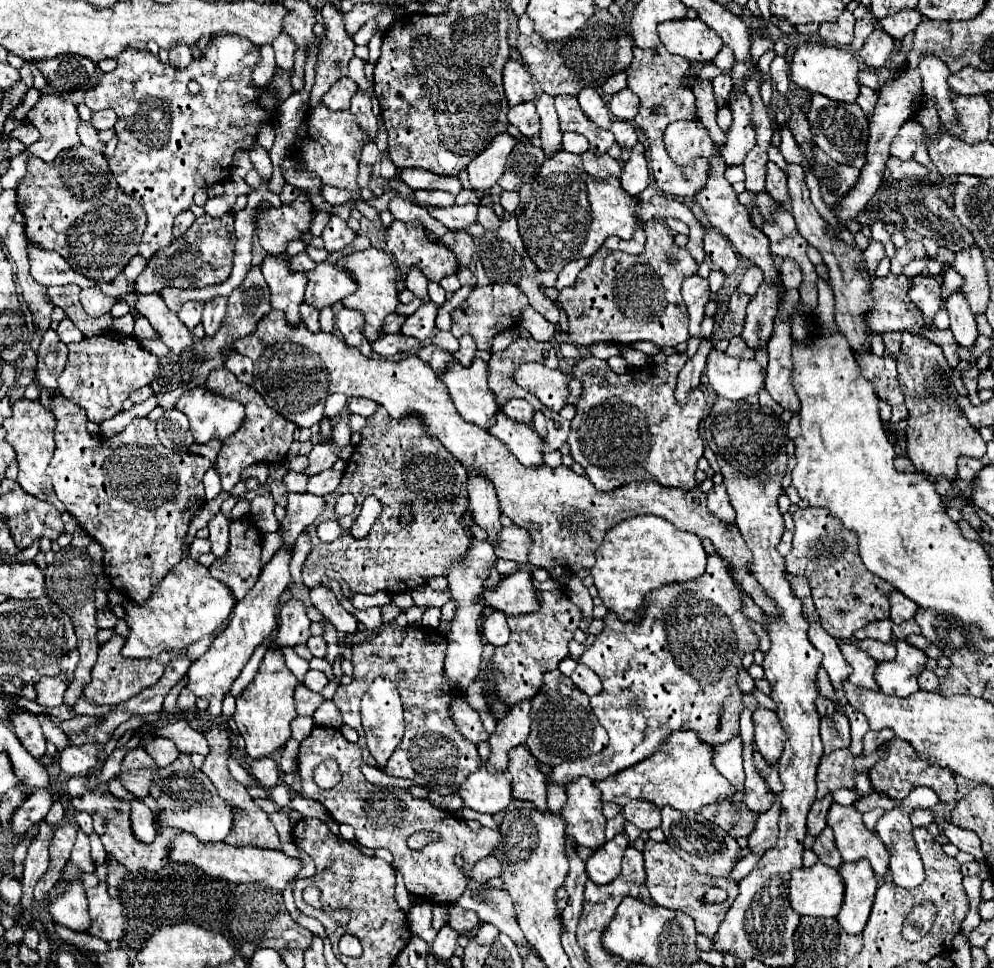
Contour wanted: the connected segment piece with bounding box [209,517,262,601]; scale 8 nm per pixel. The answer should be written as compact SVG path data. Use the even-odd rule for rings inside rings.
M250 517L238 519L236 523L230 525L230 546L226 558L223 560L216 558L209 567L210 574L222 583L226 583L230 587L230 591L234 593L234 597L240 601L242 597L246 597L246 593L258 581L260 569L262 569L262 565L260 565L260 531Z

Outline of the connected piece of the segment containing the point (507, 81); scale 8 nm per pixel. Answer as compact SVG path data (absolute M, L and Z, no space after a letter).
M508 61L504 65L504 93L510 105L518 105L534 99L532 77L520 61Z

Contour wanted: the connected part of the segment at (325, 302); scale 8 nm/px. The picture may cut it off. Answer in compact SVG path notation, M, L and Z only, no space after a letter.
M346 251L332 253L324 263L318 263L314 271L308 271L308 285L306 285L306 303L314 309L322 311L324 307L332 307L334 303L342 301L346 295L354 293L356 285L342 273L342 269L334 269L334 261L344 257Z

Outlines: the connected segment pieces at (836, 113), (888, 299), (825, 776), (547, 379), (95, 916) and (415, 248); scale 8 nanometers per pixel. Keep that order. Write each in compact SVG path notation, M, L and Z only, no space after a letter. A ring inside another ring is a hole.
M814 95L810 101L808 115L814 143L836 163L862 169L862 165L866 163L866 145L868 145L868 119L862 113L862 109L856 103L830 101L828 97Z
M886 275L882 279L874 279L874 287L870 293L874 293L874 309L870 311L870 315L866 317L866 325L876 331L876 333L884 333L884 331L910 331L910 333L918 333L920 337L926 337L928 341L936 343L942 347L950 367L958 367L958 363L962 361L960 355L958 355L958 343L954 341L954 335L950 329L936 329L932 323L926 323L922 311L910 301L908 297L908 289L912 287L912 277L906 277L906 275L900 275L900 277L894 277L894 275Z
M882 747L870 757L854 757L848 749L836 749L830 755L824 755L818 767L818 799L828 793L834 793L842 787L854 787L854 775L866 773L882 757Z
M524 363L514 371L514 381L536 395L552 411L560 411L566 405L568 377L558 369L548 369L540 363Z
M106 863L102 867L96 867L96 875L100 879L98 887L88 889L88 905L90 905L90 917L92 917L90 935L100 937L104 941L114 941L114 939L120 939L124 933L122 904L118 898L108 895Z
M392 221L392 225L386 229L386 253L392 253L394 255L402 279L406 279L410 267L414 267L414 265L424 273L424 277L428 281L436 281L436 283L442 277L454 275L458 271L458 261L456 261L454 253L444 243L430 241L424 235L424 225L418 225L418 221L410 221L410 223Z

